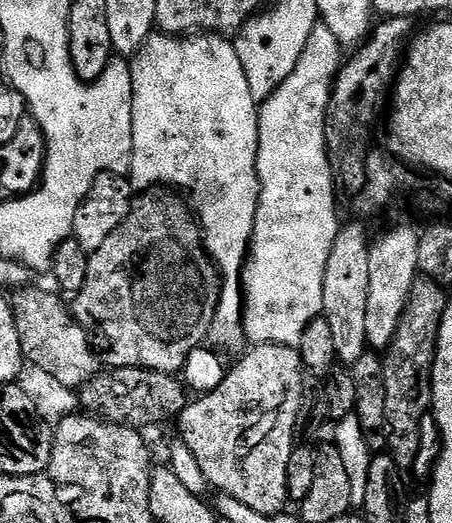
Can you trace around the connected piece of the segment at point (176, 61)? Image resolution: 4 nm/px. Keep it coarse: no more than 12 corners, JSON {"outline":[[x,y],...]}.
{"outline":[[154,33],[129,64],[130,185],[188,196],[241,352],[259,104],[234,43]]}

